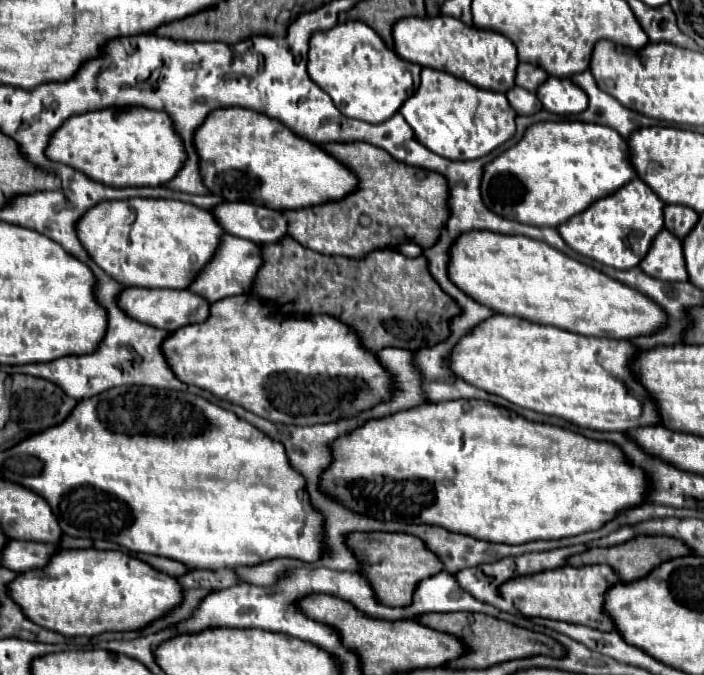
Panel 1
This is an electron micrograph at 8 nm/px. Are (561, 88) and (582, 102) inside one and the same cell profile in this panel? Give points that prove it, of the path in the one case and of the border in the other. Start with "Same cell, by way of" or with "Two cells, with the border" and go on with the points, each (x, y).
Same cell, by way of (558, 89), (567, 106)

